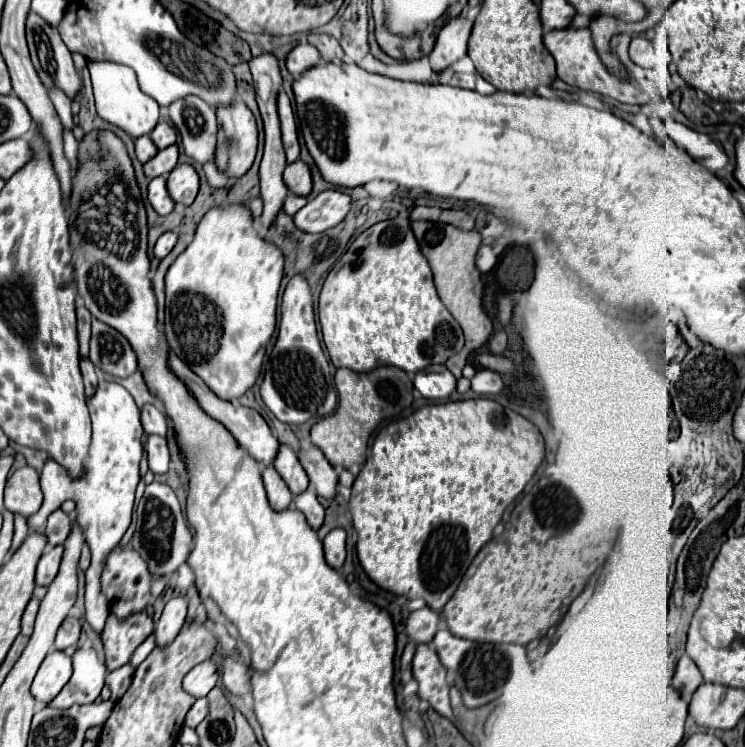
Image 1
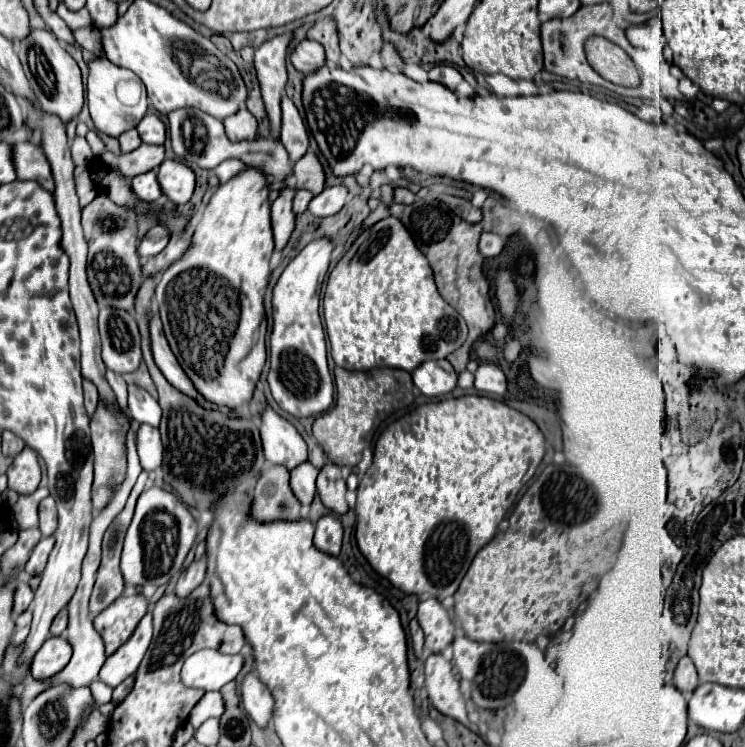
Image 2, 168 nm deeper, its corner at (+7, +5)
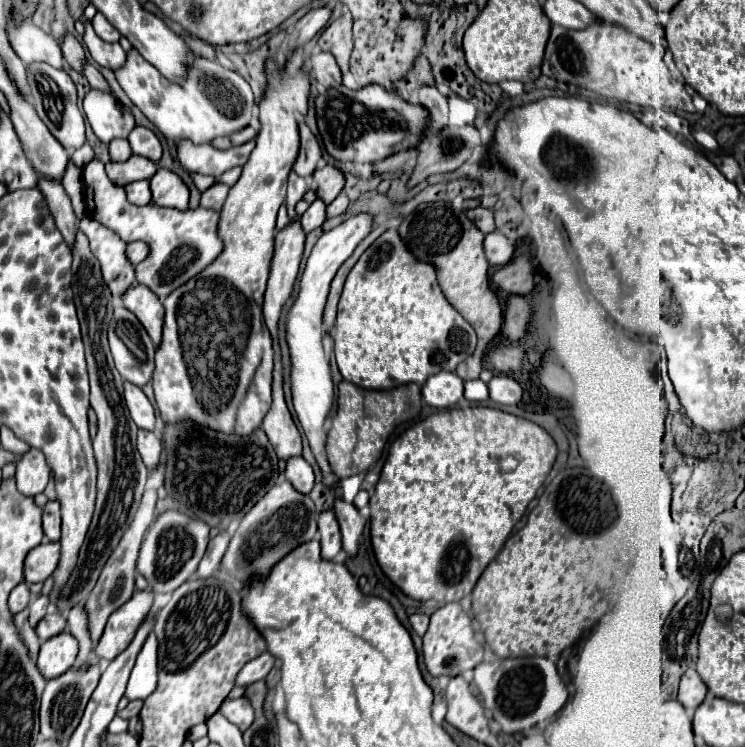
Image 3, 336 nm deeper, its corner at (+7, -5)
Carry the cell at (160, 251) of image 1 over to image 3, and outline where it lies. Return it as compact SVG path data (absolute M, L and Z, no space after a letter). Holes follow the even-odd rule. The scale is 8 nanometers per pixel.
M138 240L138 242L130 242L130 244L126 246L126 258L130 260L132 266L140 264L146 256L148 256L148 246L146 246L144 242Z

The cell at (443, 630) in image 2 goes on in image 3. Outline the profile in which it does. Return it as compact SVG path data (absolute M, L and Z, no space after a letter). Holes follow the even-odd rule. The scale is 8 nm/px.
M460 602L446 604L438 608L432 618L430 626L424 634L424 662L426 668L432 676L460 676L468 670L474 670L476 664L484 660L484 644L476 640L474 648L474 626L472 626L472 616L462 610Z

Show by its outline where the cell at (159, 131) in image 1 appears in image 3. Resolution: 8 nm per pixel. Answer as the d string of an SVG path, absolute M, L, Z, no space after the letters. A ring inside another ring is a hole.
M134 128L128 136L128 142L130 142L130 148L134 154L140 154L140 156L146 156L148 160L152 162L158 162L160 156L162 156L162 146L160 146L160 140L158 136L148 130L148 128Z

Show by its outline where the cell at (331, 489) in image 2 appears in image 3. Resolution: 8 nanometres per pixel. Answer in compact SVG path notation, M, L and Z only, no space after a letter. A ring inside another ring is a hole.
M336 500L334 514L336 514L336 518L340 522L340 530L342 530L342 550L354 558L360 548L360 536L364 532L366 520L360 516L360 512L354 508L354 504L346 504L344 500Z

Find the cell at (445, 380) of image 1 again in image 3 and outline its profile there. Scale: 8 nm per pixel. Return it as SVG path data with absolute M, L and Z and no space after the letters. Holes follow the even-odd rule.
M456 372L434 374L422 386L422 396L434 408L454 406L464 396L464 380Z

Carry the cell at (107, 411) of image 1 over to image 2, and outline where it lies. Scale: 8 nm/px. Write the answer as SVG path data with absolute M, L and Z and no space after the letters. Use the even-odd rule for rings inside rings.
M96 406L96 414L90 418L92 428L92 448L94 448L94 484L92 484L92 506L94 510L104 510L110 498L116 494L118 486L126 478L126 436L130 430L130 418L124 412L124 418L108 414L104 406Z

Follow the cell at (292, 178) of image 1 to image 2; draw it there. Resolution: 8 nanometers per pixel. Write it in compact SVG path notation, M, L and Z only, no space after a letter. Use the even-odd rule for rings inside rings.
M314 152L304 154L304 158L300 158L294 168L294 178L296 178L296 188L304 188L310 190L312 194L320 194L324 188L324 170L322 164L318 162Z

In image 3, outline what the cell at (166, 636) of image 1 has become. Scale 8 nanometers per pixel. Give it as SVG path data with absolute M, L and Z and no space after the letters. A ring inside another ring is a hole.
M224 530L224 532L220 532L218 536L214 536L214 538L210 540L208 550L206 550L206 554L204 554L204 558L202 558L200 566L198 566L198 574L196 574L196 576L208 578L208 576L212 576L212 574L218 570L218 566L220 566L220 562L222 562L222 556L224 556L224 552L226 552L226 548L228 548L230 538L232 538L230 532Z

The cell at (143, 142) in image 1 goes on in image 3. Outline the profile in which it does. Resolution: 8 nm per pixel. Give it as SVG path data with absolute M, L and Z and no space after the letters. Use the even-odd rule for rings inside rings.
M116 138L108 144L108 152L110 152L110 160L112 162L124 162L132 156L132 150L130 150L130 144L128 140L124 138Z

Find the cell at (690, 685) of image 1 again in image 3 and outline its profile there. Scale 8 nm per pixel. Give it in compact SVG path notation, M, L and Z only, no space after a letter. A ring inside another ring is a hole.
M688 668L680 680L680 692L678 692L678 702L688 710L692 716L694 710L704 702L708 692L708 686L702 682L700 674L694 668Z

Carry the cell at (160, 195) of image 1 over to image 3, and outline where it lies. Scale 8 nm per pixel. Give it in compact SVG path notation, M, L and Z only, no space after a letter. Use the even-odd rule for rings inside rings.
M140 180L140 182L132 182L128 184L126 188L126 196L128 196L128 202L136 204L136 206L144 206L144 204L150 204L150 188L148 188L148 180Z

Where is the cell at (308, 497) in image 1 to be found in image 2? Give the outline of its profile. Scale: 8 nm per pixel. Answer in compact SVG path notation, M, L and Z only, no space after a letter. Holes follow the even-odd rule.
M308 462L300 464L298 468L294 468L290 472L290 488L292 488L292 492L298 498L298 502L304 508L308 508L312 504L312 500L314 500L314 494L316 494L316 486L314 486L316 484L316 474L318 474L318 470L312 464L308 464Z

